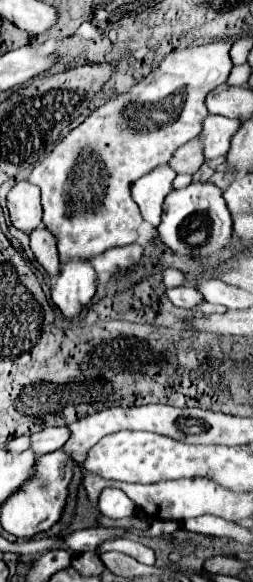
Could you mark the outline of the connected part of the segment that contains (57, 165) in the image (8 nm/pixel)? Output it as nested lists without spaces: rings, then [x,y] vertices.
[[[215,41],[201,47],[175,49],[163,63],[143,81],[139,81],[129,93],[117,95],[93,111],[77,129],[61,139],[55,149],[31,171],[29,183],[41,189],[43,223],[57,239],[57,251],[61,263],[73,259],[93,259],[113,247],[125,247],[137,241],[137,229],[143,223],[137,203],[131,199],[131,185],[157,165],[171,161],[175,149],[191,141],[201,131],[201,121],[207,117],[205,97],[211,89],[225,83],[231,73],[229,57],[231,41]]]

